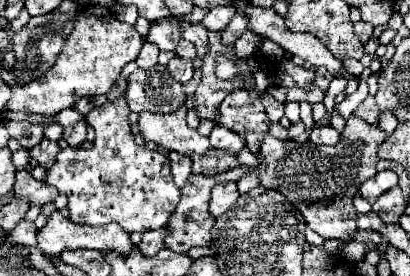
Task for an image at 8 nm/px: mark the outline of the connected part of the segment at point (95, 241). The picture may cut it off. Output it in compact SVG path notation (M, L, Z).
M55 210L55 212L51 214L51 218L47 220L47 224L37 232L37 242L39 242L41 252L43 252L47 258L59 258L65 248L69 248L69 250L91 248L91 250L99 250L99 252L115 250L115 252L121 252L121 254L129 254L131 248L133 248L133 242L129 240L129 234L127 234L121 226L109 224L109 226L95 228L95 226L89 226L89 224L75 224L73 220L65 218L59 210Z

